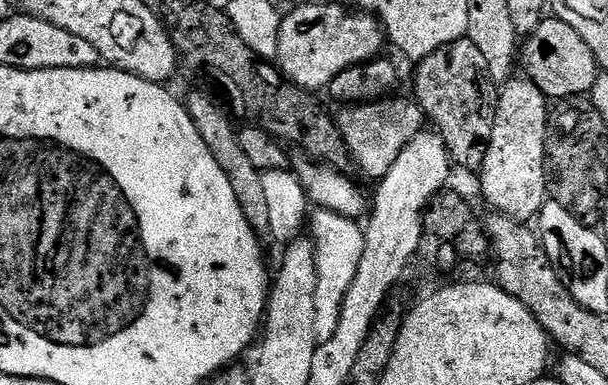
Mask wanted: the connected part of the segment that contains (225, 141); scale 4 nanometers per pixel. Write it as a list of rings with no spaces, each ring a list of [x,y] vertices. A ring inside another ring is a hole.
[[[197,92],[187,101],[187,109],[199,136],[203,136],[203,144],[211,148],[211,156],[215,156],[215,164],[223,168],[227,180],[231,180],[231,188],[235,192],[235,200],[239,200],[239,208],[243,208],[243,216],[251,224],[251,228],[256,230],[258,235],[265,236],[269,234],[266,195],[263,192],[262,171],[251,164],[251,160],[243,153],[243,148],[239,148],[237,139],[237,130],[231,121],[230,115],[224,109],[220,110],[218,103],[214,101],[208,93]]]

